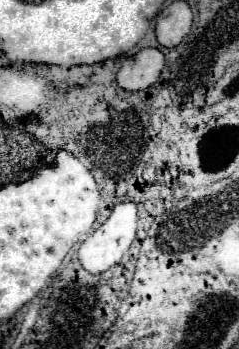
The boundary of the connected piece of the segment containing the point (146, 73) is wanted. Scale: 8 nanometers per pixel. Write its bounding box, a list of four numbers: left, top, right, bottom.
[117,49,165,91]

